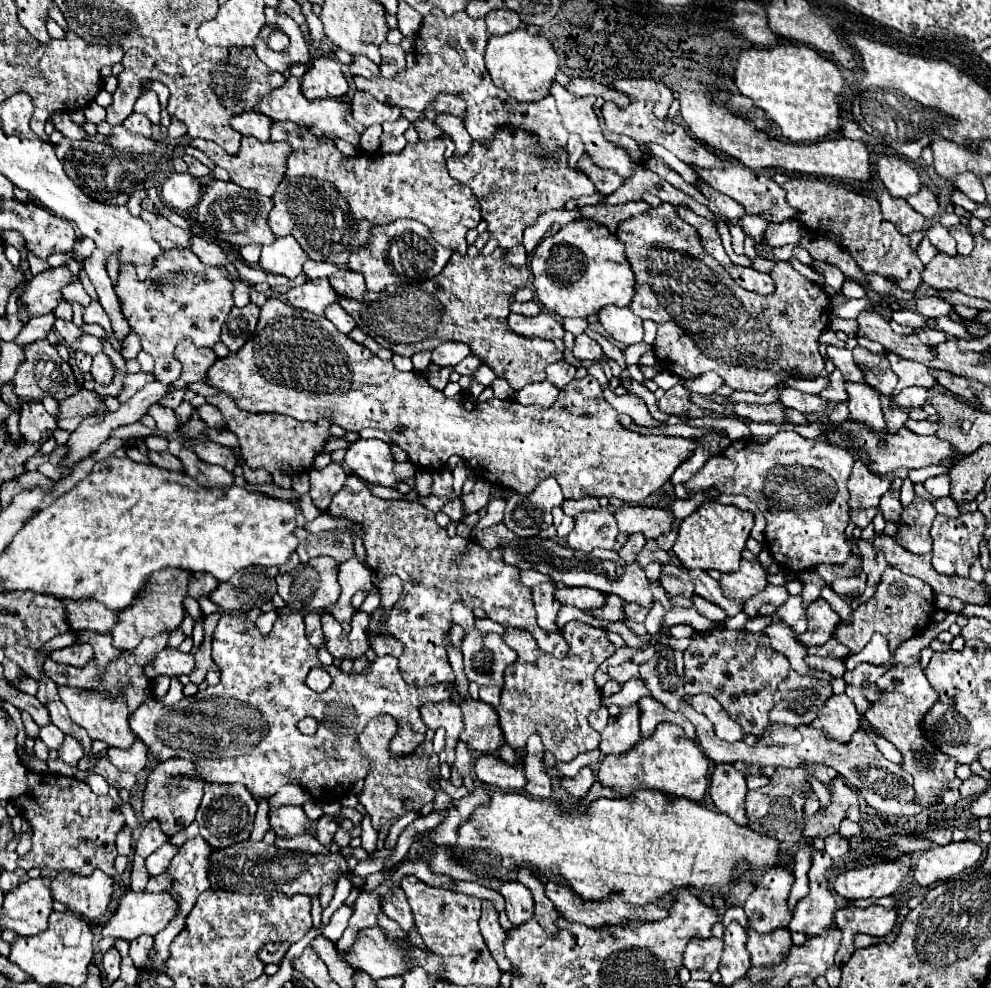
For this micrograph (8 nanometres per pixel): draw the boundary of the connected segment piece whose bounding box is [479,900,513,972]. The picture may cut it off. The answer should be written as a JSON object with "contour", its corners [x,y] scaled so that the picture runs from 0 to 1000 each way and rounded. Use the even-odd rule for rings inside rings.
{"contour":[[[487,911],[485,915],[485,931],[483,931],[483,937],[485,937],[485,945],[489,949],[489,955],[493,957],[493,964],[495,968],[499,970],[499,974],[504,976],[506,982],[512,982],[512,984],[518,984],[516,980],[516,974],[510,970],[510,964],[508,964],[508,953],[510,953],[510,941],[506,939],[504,931],[502,931],[502,921],[497,917],[497,913],[493,911]]]}

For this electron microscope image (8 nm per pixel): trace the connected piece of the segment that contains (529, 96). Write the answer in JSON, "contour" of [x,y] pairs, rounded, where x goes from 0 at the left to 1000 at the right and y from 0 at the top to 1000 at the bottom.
{"contour":[[[530,28],[518,30],[510,36],[495,36],[489,51],[489,65],[497,85],[524,103],[548,101],[554,95],[560,73],[564,71],[564,59],[552,38],[536,36]]]}

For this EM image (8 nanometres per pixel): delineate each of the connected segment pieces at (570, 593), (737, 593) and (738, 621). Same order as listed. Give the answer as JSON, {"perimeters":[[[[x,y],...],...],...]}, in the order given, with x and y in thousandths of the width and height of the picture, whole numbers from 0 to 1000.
{"perimeters":[[[[562,593],[560,595],[560,607],[592,619],[592,617],[598,617],[598,615],[606,615],[610,611],[610,601],[604,601],[604,597]]],[[[748,567],[748,573],[740,581],[728,583],[728,595],[734,605],[744,605],[748,609],[764,603],[768,597],[774,595],[774,579],[768,575],[766,569]]],[[[746,619],[740,624],[732,627],[732,636],[737,638],[748,638],[751,636],[753,629],[757,627],[751,619]]]]}

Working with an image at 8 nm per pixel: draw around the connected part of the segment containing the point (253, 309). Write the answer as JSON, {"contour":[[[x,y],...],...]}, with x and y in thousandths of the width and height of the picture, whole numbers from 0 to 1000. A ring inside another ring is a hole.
{"contour":[[[255,306],[245,312],[239,312],[239,310],[233,312],[233,316],[229,318],[229,324],[225,328],[225,334],[223,334],[223,346],[229,348],[229,352],[233,356],[241,354],[249,346],[249,342],[253,342],[253,338],[257,336],[257,330],[259,330],[261,314],[263,312]]]}

